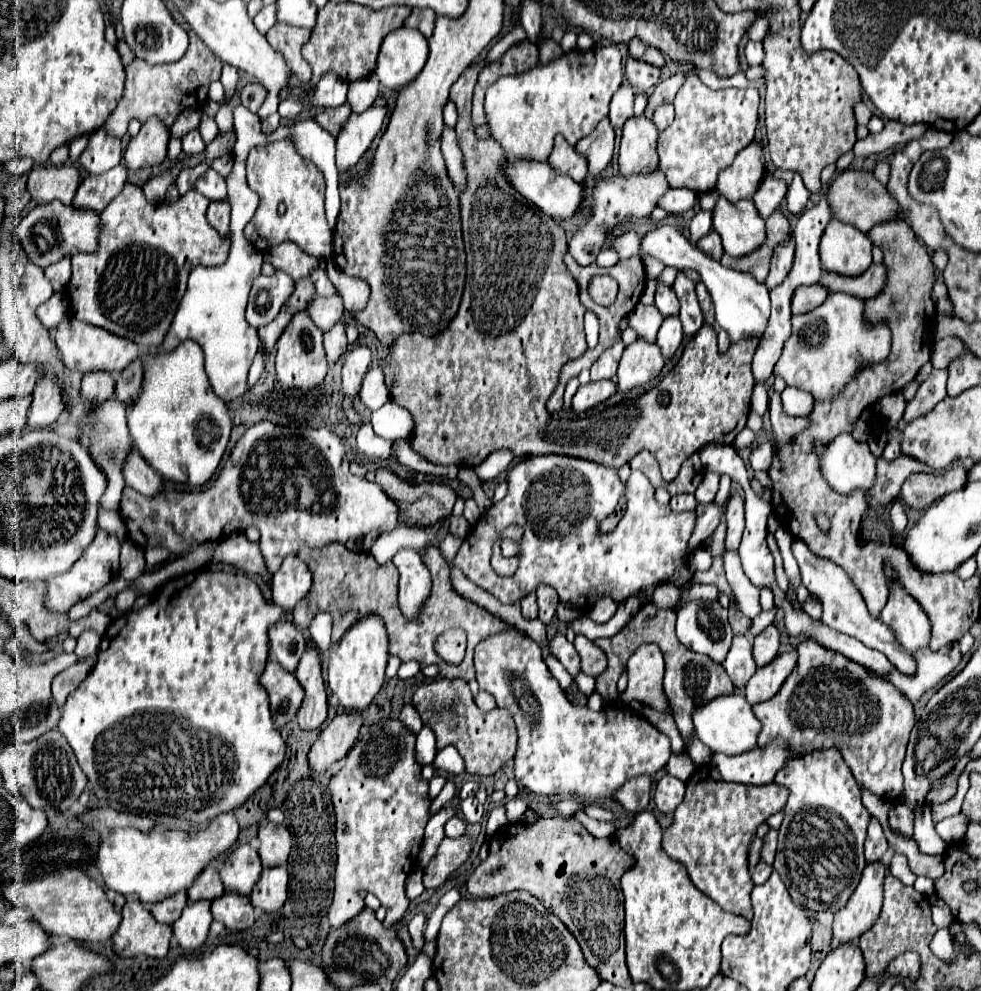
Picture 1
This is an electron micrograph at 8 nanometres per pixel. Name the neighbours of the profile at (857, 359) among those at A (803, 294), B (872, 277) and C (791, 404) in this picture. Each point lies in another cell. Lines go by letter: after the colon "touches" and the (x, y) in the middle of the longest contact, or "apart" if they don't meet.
A: touches (814, 308)
B: touches (847, 294)
C: touches (803, 390)

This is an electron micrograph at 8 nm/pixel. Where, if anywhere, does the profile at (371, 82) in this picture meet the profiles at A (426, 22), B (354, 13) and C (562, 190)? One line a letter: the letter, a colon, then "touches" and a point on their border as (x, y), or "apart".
A: apart
B: touches (361, 78)
C: apart

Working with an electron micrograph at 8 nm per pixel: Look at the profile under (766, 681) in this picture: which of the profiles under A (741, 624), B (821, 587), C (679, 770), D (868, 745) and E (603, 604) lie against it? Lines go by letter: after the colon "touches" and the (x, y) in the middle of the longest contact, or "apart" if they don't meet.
A: apart
B: apart
C: apart
D: touches (783, 681)
E: apart

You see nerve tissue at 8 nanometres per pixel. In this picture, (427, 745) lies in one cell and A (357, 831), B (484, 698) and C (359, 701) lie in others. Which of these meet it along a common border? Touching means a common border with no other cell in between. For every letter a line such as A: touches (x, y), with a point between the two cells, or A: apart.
A: touches (414, 753)
B: apart
C: apart

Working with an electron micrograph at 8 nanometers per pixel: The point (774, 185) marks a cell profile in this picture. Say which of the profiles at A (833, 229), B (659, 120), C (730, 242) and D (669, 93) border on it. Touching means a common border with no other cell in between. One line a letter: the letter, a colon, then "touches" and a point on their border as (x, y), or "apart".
A: apart
B: apart
C: touches (757, 209)
D: apart

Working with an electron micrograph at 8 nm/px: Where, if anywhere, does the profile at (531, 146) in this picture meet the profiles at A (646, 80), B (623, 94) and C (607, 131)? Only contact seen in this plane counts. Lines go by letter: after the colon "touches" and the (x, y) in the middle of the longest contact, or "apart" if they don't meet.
A: touches (623, 73)
B: touches (611, 97)
C: touches (591, 131)

